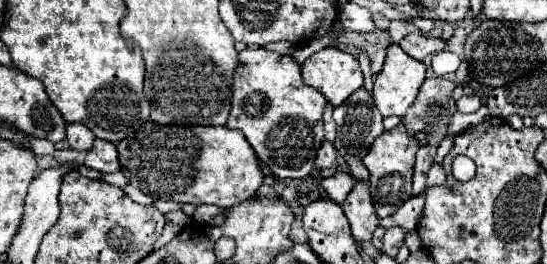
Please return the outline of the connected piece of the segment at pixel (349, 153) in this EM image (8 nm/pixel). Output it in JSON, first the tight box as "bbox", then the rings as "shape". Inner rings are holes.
{"bbox":[334,89,384,181],"shape":[[[358,89],[354,95],[350,95],[350,99],[346,99],[340,107],[334,109],[334,121],[338,125],[338,135],[334,139],[334,145],[338,149],[338,153],[346,159],[346,163],[350,165],[350,173],[354,175],[354,179],[358,181],[368,181],[370,179],[370,171],[366,169],[366,165],[360,163],[360,157],[366,155],[366,149],[372,145],[372,141],[384,131],[382,127],[382,115],[378,111],[378,107],[374,105],[374,99],[370,93],[366,93],[366,89]]]}

